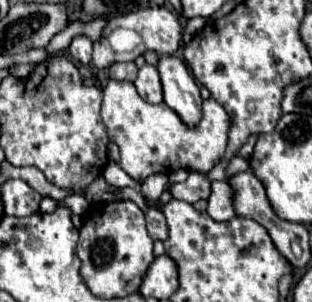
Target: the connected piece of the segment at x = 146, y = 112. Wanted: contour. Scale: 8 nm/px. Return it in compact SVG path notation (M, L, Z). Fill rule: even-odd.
M109 81L103 87L103 109L101 119L107 127L109 139L117 143L121 151L119 165L127 175L137 181L147 179L155 173L171 175L177 169L195 169L199 173L207 173L227 149L229 139L229 115L227 111L213 99L203 101L203 119L195 129L185 127L183 141L177 141L177 121L171 121L171 109L165 103L149 105L139 97L135 85L131 81Z

